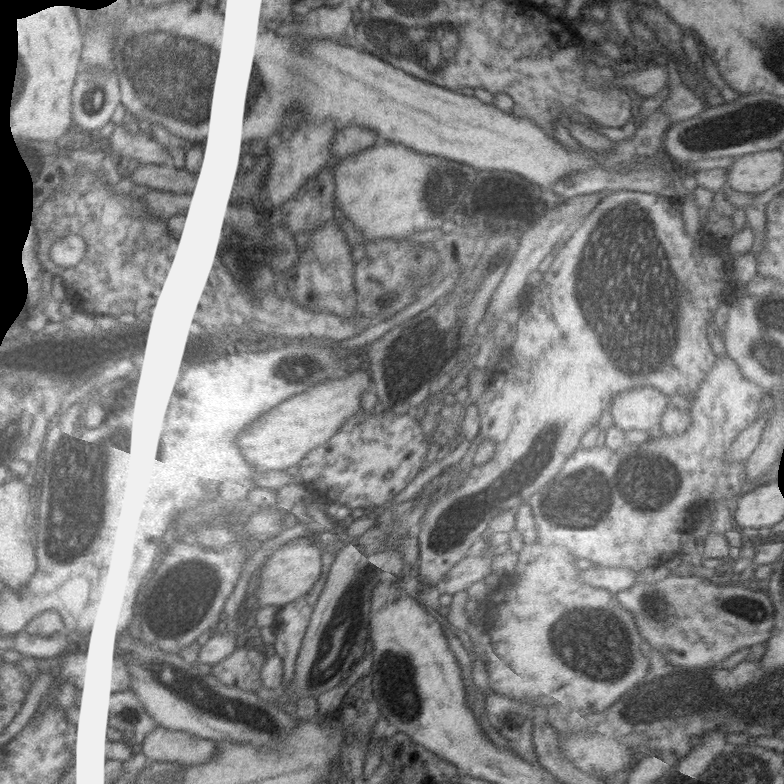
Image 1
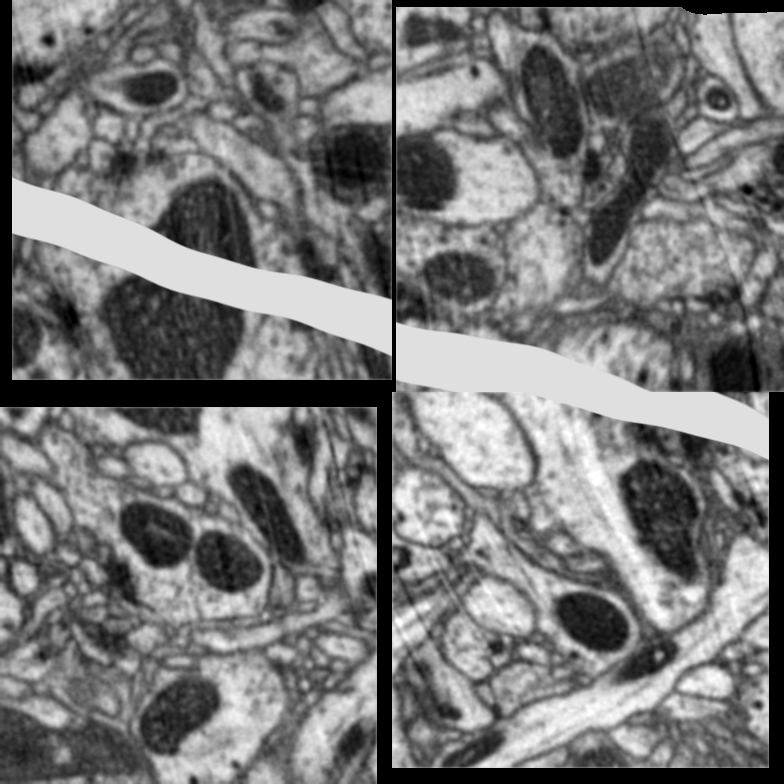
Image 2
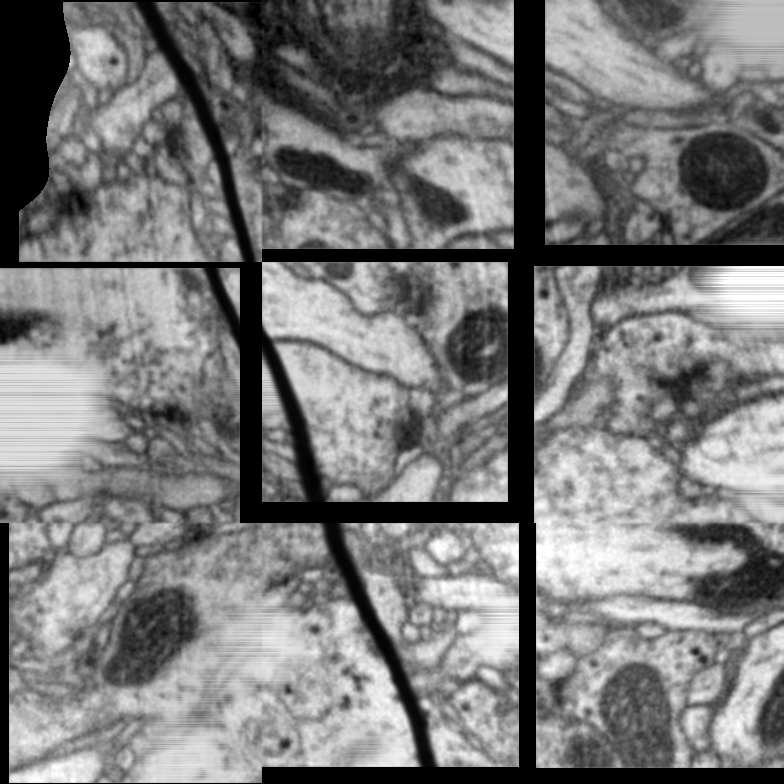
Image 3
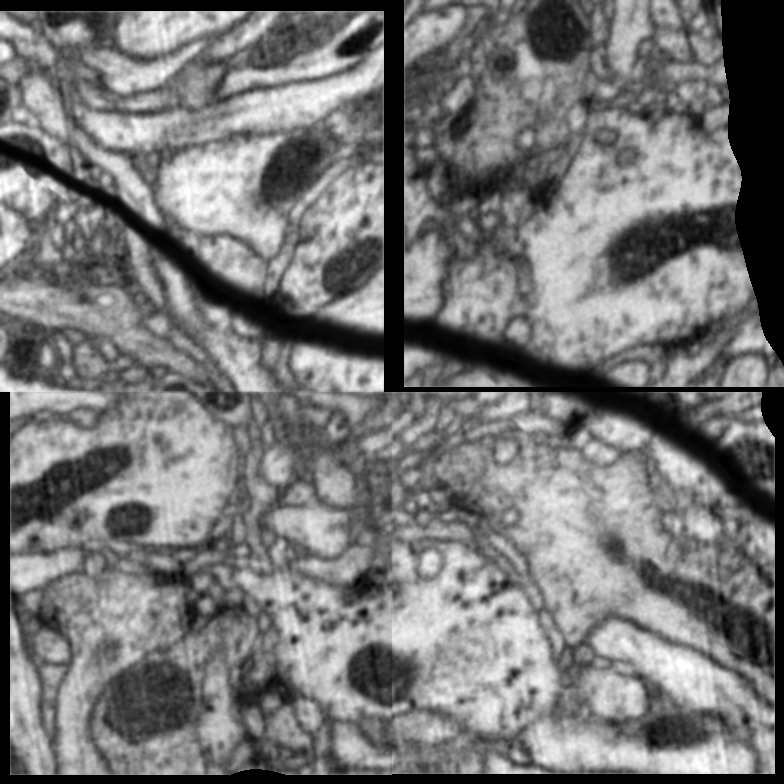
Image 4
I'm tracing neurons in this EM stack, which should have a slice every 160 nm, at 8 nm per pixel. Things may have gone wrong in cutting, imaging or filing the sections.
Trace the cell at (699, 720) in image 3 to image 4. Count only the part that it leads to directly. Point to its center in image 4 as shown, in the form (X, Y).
(51, 675)

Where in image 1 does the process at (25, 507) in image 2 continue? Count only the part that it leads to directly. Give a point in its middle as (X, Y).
(763, 507)

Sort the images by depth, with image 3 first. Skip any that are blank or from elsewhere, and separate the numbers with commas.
3, 4, 2, 1

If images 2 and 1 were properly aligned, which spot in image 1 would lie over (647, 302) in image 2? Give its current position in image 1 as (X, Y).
(205, 339)

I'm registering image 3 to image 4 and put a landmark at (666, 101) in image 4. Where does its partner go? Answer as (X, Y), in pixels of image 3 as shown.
(107, 159)

